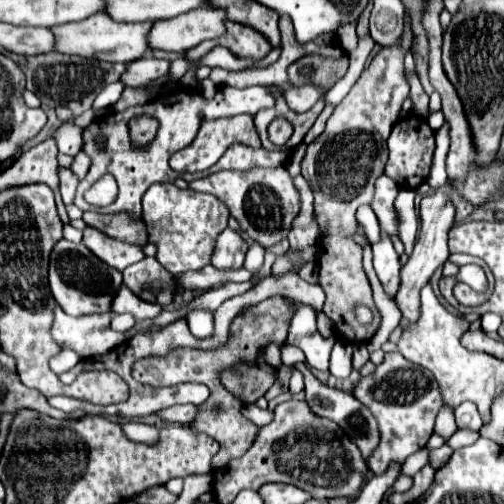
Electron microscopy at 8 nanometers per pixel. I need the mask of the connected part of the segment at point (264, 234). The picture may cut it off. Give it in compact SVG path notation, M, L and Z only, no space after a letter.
M255 167L249 171L219 171L209 177L191 181L189 187L193 191L215 195L221 203L227 205L231 211L231 217L235 217L243 229L243 233L249 235L255 243L261 247L273 247L287 239L287 233L291 231L293 219L299 215L301 199L299 191L293 185L293 179L289 177L287 167Z

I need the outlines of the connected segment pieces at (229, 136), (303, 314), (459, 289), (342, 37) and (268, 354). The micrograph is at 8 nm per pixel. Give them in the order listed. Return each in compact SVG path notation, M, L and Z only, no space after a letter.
M237 115L237 117L231 117L231 119L217 119L217 121L211 121L211 123L203 123L203 127L199 129L199 135L195 137L195 141L185 147L183 151L177 151L173 157L171 157L171 167L177 171L177 173L193 173L193 171L205 171L209 169L213 163L219 161L219 155L223 155L223 151L227 151L227 147L231 143L247 143L255 149L261 147L261 141L259 141L259 135L255 131L255 125L253 125L253 115Z
M291 301L293 305L293 319L289 325L289 337L287 343L297 345L305 357L307 363L319 371L329 371L329 353L335 345L335 339L323 339L315 325L317 311L311 305Z
M457 283L457 285L453 287L453 295L455 295L455 299L457 299L461 305L481 305L481 303L485 303L485 301L491 297L491 291L493 291L493 289L489 289L489 291L485 291L485 293L477 293L477 291L469 289L469 285L465 285L465 283Z
M349 21L349 23L339 25L339 33L337 33L339 44L346 51L351 51L358 45L359 40L355 29L357 29L357 21Z
M272 343L266 347L264 359L266 363L271 365L271 367L275 367L277 370L279 369L279 367L282 365L282 361L279 348L276 344Z

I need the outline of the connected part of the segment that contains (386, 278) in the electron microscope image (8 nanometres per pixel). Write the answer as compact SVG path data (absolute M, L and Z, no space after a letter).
M381 231L381 241L377 245L373 245L373 265L377 271L377 277L385 289L385 293L389 297L395 297L399 291L399 273L401 273L401 263L399 263L399 255L393 249L391 239L387 237L387 233Z

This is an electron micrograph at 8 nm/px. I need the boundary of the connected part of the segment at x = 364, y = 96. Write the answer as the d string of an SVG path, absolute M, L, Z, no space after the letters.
M405 13L405 25L403 25L403 35L399 45L393 47L381 47L379 53L373 57L373 61L369 63L369 67L363 69L359 81L353 85L353 89L349 91L349 95L335 107L333 115L327 121L325 131L307 147L305 157L301 159L301 175L309 181L313 195L315 195L315 213L317 213L317 221L321 227L321 253L319 253L319 271L321 271L321 287L327 295L325 307L323 311L333 319L337 333L341 337L345 337L347 341L369 341L375 331L379 329L381 317L375 311L375 317L369 325L361 325L353 313L353 305L375 305L373 297L371 297L371 287L367 281L367 275L363 271L363 263L361 263L361 247L355 245L349 235L357 231L357 221L355 221L355 211L359 205L371 203L371 195L373 195L373 187L379 175L383 175L385 163L387 163L387 139L389 133L393 129L393 125L399 121L399 111L403 101L409 97L409 83L405 79L405 71L403 71L403 59L405 53L411 49L411 39L413 39L413 31L411 31L411 19Z

